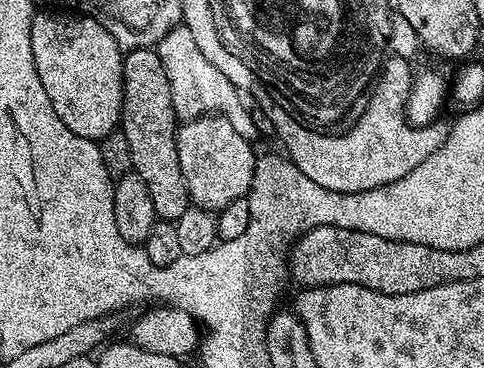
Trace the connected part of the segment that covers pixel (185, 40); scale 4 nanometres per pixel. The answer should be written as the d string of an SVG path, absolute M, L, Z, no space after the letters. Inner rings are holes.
M180 24L164 36L156 47L160 56L160 64L164 64L164 72L168 72L168 84L172 88L172 108L179 123L191 122L193 118L202 118L206 114L220 114L240 136L257 139L258 130L254 127L254 118L246 111L247 99L234 87L232 80L220 72L220 68L212 68L212 64L196 48L196 40L192 32L188 32L185 24Z

